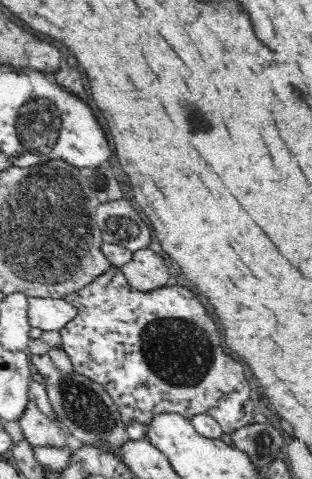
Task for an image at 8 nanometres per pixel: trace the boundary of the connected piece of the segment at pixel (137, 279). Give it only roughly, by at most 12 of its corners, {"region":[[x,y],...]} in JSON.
{"region":[[150,248],[133,252],[121,267],[142,292],[174,282],[164,260]]}

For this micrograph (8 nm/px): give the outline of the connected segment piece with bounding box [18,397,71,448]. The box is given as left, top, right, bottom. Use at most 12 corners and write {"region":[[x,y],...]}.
{"region":[[29,397],[19,418],[32,446],[60,448],[71,437]]}

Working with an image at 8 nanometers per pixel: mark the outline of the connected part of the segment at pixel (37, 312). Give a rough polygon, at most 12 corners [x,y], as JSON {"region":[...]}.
{"region":[[28,298],[34,328],[59,331],[77,318],[64,298]]}

